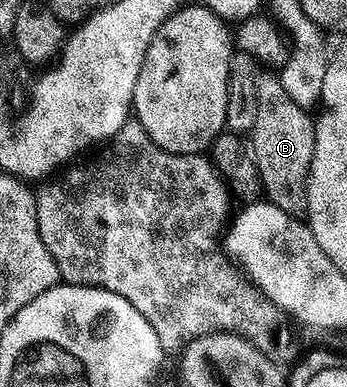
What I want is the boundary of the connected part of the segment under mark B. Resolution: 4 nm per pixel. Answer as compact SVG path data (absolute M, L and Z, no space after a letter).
M265 71L257 77L257 107L251 130L251 148L255 167L259 167L263 197L279 207L279 211L287 211L287 215L298 219L304 218L309 211L309 168L315 155L316 130L310 110L299 107L299 103L283 91L280 76Z

